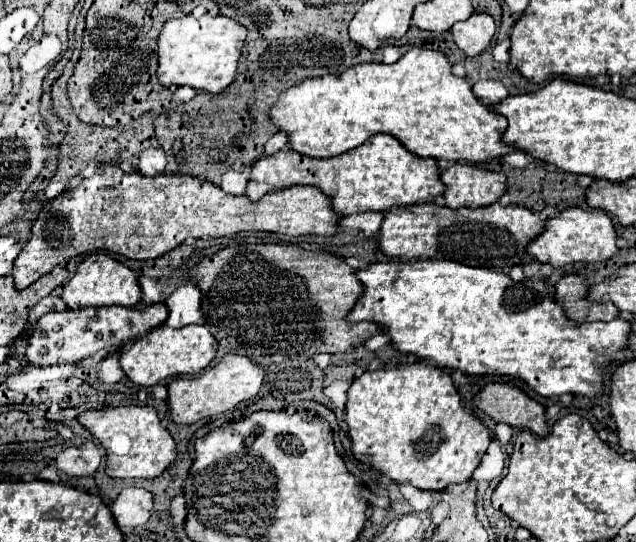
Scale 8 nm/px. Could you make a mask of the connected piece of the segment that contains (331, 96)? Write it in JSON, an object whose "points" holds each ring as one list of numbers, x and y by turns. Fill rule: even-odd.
{"points":[[410,48,390,66,382,62,362,62,342,74,306,78,278,96,276,104,270,108,270,120,274,126,278,126,278,130,288,134,290,148,294,152,312,158,332,158,344,154,380,132,394,136,404,148,420,158,444,158,448,162,474,164,508,154,512,146,502,144,504,116,488,106,482,106,472,94,466,78,454,76,450,68,452,66,442,52]]}

